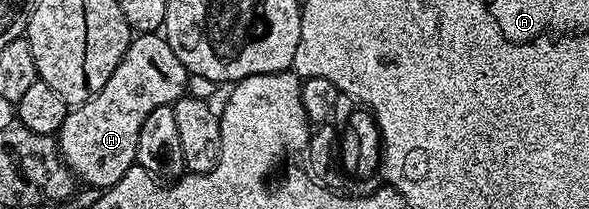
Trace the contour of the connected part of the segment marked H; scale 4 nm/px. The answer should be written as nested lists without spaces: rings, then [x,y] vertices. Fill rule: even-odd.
[[[144,32],[135,35],[130,41],[124,58],[112,70],[112,78],[104,82],[101,90],[83,104],[71,107],[64,118],[64,126],[56,134],[58,150],[62,153],[62,161],[70,168],[83,185],[101,190],[112,187],[136,162],[136,138],[140,138],[140,126],[144,126],[144,118],[156,110],[156,106],[165,104],[173,106],[181,96],[187,95],[186,67],[176,58],[172,46],[168,46],[165,38],[158,32]]]

